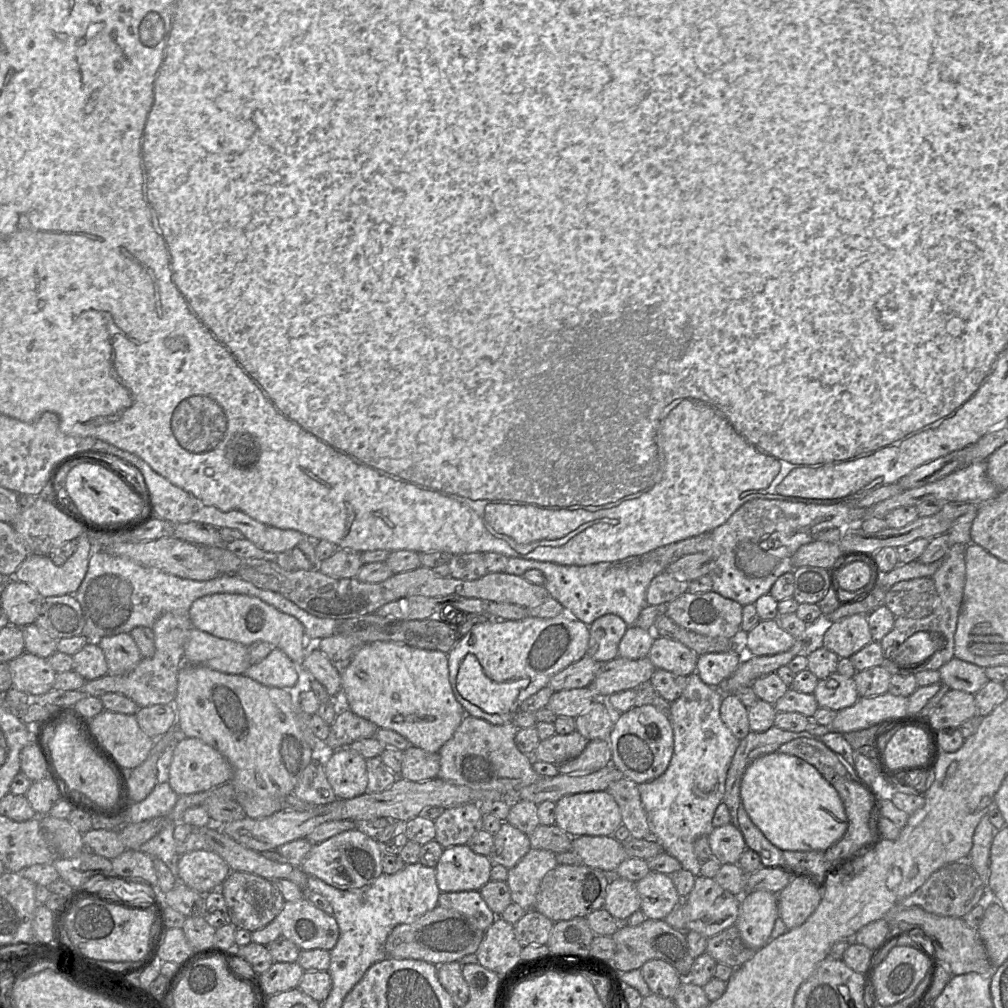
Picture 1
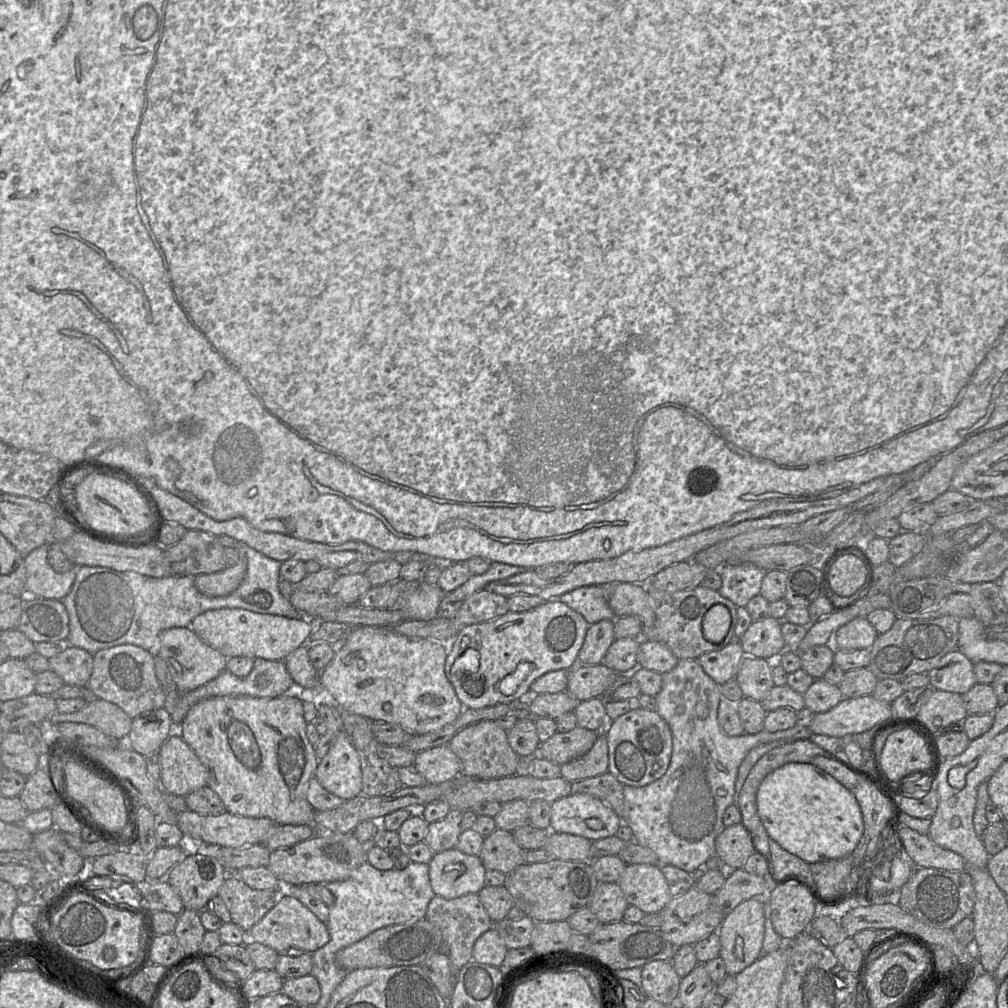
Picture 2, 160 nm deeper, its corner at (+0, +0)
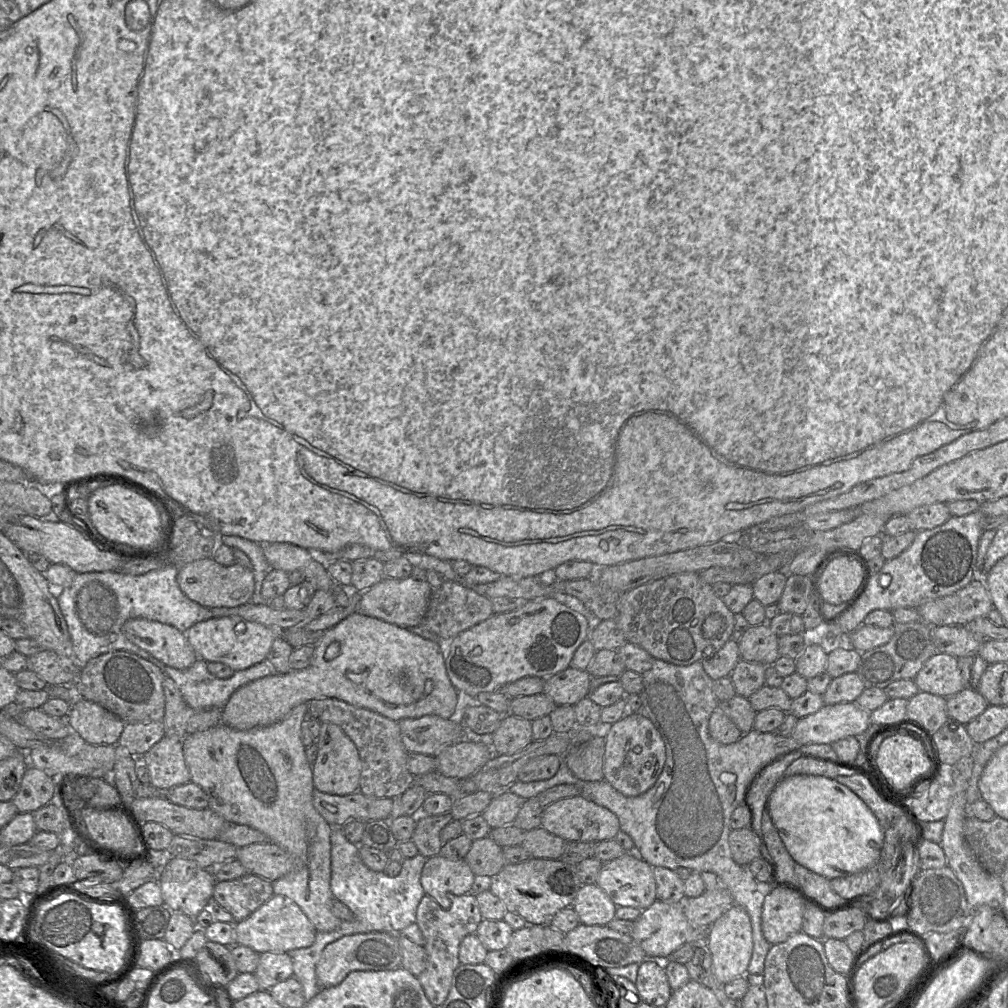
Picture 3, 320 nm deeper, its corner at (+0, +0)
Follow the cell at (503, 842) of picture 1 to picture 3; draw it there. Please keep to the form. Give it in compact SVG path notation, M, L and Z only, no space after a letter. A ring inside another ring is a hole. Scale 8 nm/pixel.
M489 836L473 840L464 860L475 876L492 877L506 865L502 847Z

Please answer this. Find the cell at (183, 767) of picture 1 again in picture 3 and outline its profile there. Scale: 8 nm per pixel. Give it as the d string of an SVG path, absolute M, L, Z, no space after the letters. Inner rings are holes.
M164 736L148 752L136 757L148 768L150 784L159 791L191 782L183 753L183 739Z

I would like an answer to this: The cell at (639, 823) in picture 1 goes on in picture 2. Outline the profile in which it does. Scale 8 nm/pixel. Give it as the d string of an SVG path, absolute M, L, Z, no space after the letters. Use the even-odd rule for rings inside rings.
M608 771L596 777L572 782L571 794L588 794L600 799L611 807L623 822L625 810L623 787L624 785Z

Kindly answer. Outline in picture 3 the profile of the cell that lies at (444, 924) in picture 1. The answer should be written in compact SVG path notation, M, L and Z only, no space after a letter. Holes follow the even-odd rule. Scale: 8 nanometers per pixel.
M370 932L346 935L329 943L322 951L316 964L316 978L320 988L340 984L346 976L355 970L380 971L401 967L402 954L396 933Z

